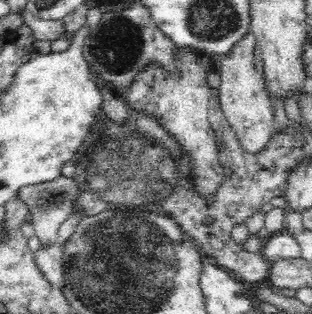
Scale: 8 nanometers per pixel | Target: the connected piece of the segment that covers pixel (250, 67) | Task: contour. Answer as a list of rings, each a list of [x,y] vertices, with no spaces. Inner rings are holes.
[[[246,33],[226,55],[217,56],[214,68],[221,74],[218,88],[219,101],[228,123],[234,129],[240,147],[246,153],[260,153],[272,139],[274,109],[263,77],[256,68],[254,47],[257,40],[254,33]]]

